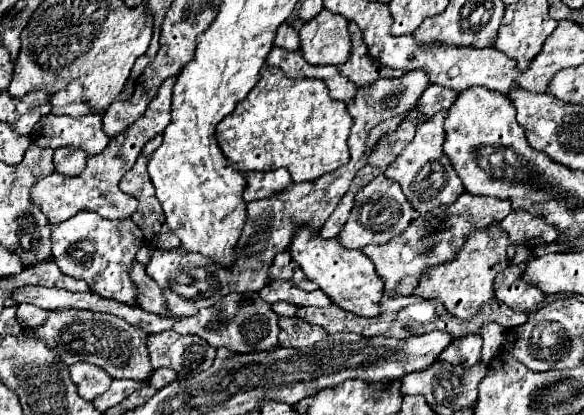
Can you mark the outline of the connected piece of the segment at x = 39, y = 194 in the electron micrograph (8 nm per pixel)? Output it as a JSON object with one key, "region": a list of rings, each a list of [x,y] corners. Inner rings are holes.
{"region":[[[167,79],[161,85],[159,95],[153,97],[153,101],[149,103],[149,107],[141,119],[137,119],[121,135],[115,135],[109,141],[109,147],[105,147],[105,151],[101,151],[97,155],[89,155],[87,167],[81,175],[65,177],[61,173],[53,173],[53,175],[47,175],[45,179],[39,179],[33,185],[33,203],[37,203],[41,207],[41,211],[49,219],[49,223],[63,223],[63,221],[71,219],[73,215],[77,215],[79,211],[95,211],[105,219],[125,219],[125,217],[133,215],[133,211],[137,209],[137,201],[119,189],[119,181],[135,165],[145,143],[149,139],[153,139],[155,135],[161,135],[165,131],[165,127],[169,125],[173,85],[175,85],[175,79]]]}

